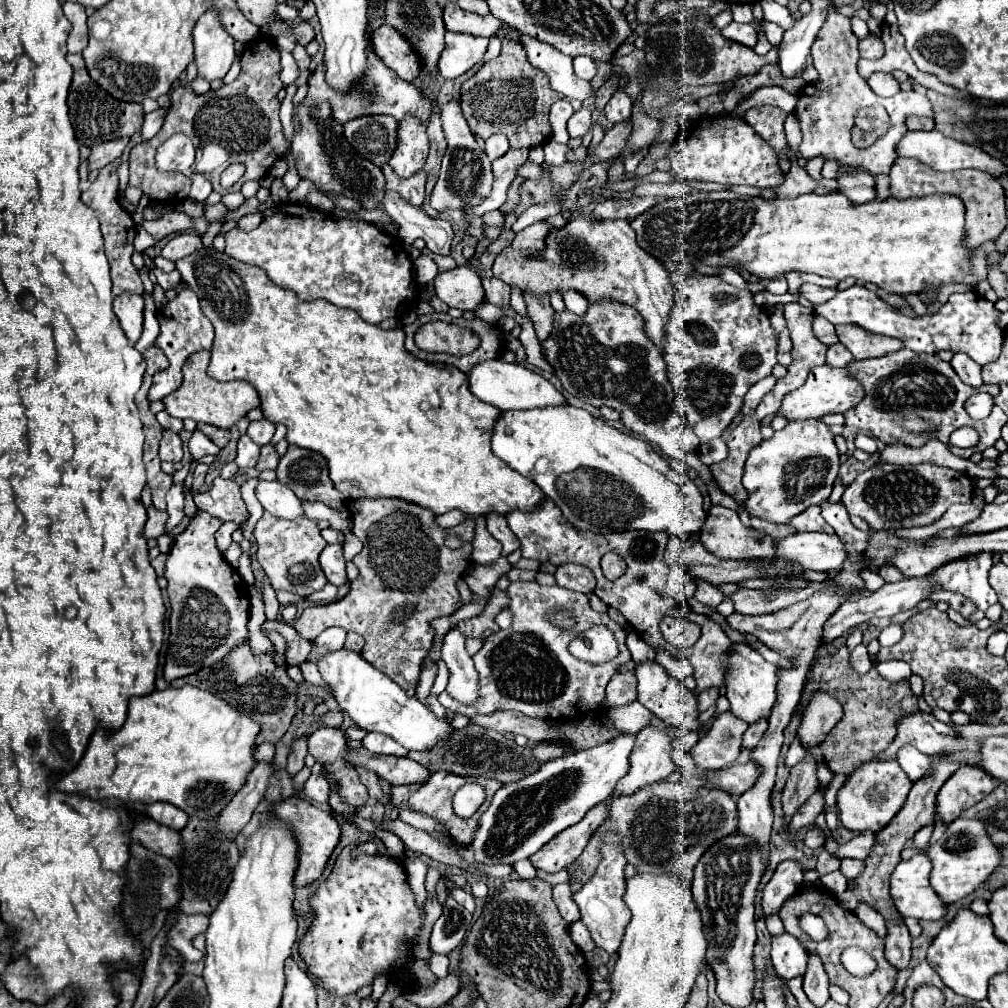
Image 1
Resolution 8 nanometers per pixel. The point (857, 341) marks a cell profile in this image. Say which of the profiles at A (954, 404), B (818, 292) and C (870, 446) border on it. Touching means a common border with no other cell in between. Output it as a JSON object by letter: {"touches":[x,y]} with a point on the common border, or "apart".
{"A":{"touches":[879,356]},"B":"apart","C":"apart"}

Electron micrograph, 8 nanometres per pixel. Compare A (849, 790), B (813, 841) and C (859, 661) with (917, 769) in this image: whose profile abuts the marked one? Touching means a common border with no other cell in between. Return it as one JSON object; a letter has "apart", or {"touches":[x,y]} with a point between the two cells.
{"A":{"touches":[904,771]},"B":"apart","C":"apart"}

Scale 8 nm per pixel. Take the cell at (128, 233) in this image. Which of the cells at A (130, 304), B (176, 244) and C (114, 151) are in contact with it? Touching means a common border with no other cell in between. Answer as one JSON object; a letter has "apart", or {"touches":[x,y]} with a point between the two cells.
{"A":{"touches":[128,293]},"B":"apart","C":{"touches":[109,162]}}

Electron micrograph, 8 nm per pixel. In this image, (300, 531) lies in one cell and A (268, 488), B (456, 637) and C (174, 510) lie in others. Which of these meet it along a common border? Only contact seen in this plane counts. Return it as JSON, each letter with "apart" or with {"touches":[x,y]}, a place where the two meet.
{"A":{"touches":[282,518]},"B":"apart","C":"apart"}

